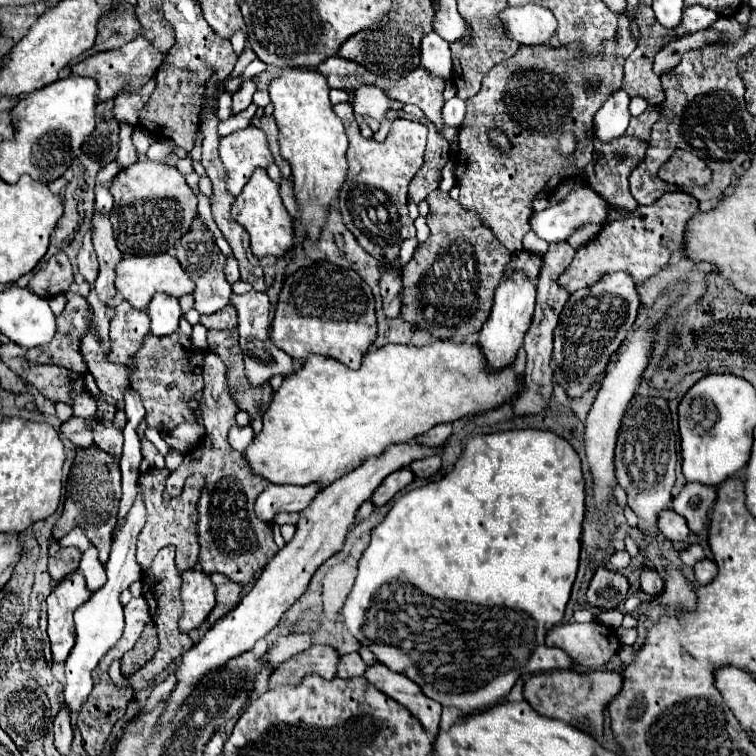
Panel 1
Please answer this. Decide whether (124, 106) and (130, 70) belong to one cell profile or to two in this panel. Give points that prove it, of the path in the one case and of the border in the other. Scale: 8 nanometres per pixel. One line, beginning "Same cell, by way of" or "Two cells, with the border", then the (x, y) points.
Two cells, with the border (114, 100), (122, 88), (127, 87), (128, 90), (137, 90), (148, 78), (156, 76)

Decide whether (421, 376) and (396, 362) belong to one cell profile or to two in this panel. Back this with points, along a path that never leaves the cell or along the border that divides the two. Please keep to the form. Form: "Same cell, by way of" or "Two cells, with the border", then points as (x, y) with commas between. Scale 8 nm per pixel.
Same cell, by way of (405, 382)

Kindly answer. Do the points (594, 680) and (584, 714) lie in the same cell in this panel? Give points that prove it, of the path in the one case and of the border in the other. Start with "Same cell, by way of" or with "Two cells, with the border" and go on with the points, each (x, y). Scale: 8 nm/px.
Same cell, by way of (593, 698)

